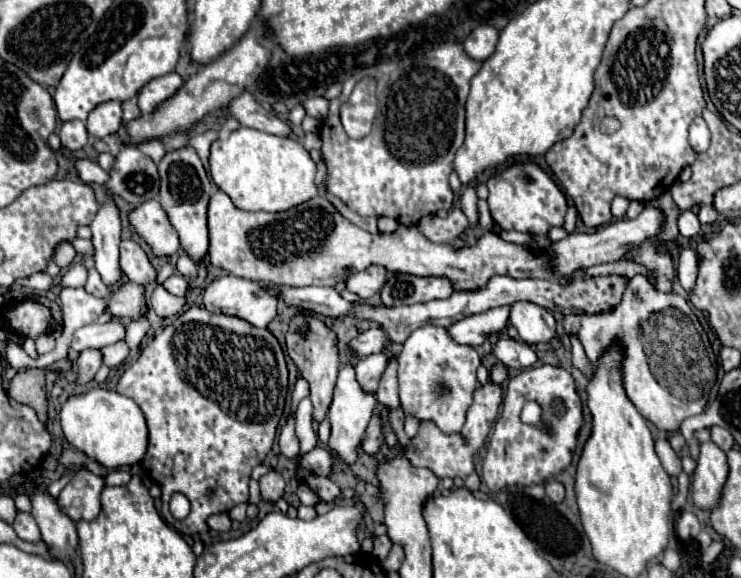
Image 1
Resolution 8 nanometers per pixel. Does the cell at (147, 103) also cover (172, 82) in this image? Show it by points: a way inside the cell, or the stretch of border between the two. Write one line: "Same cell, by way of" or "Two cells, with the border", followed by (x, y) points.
Same cell, by way of (155, 96), (158, 85)

